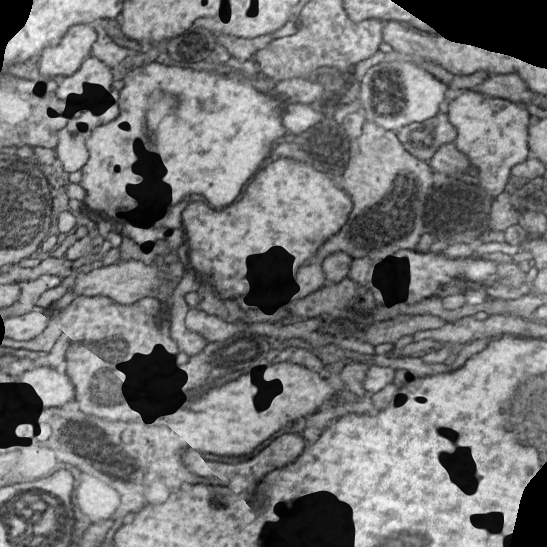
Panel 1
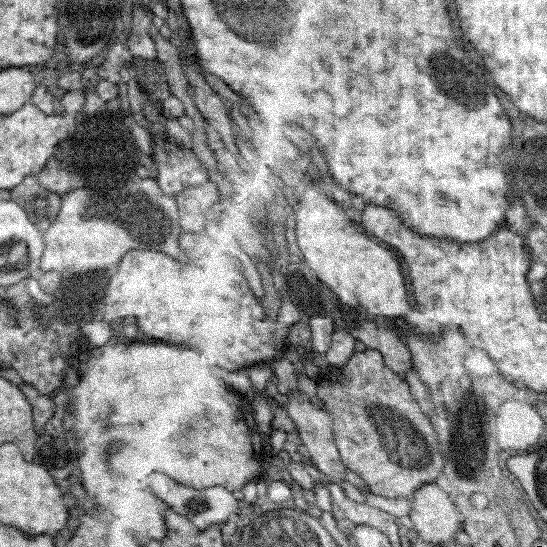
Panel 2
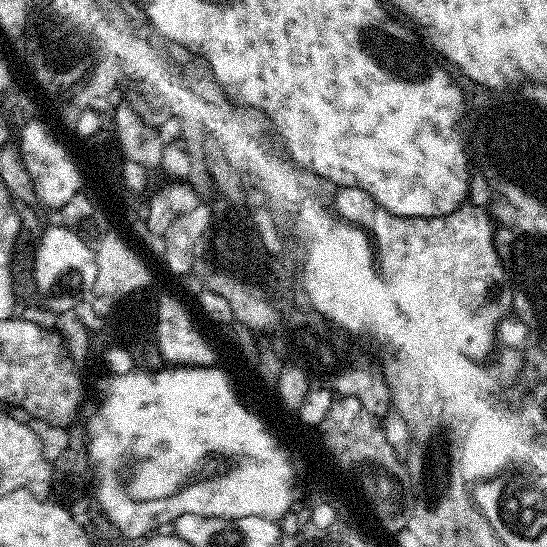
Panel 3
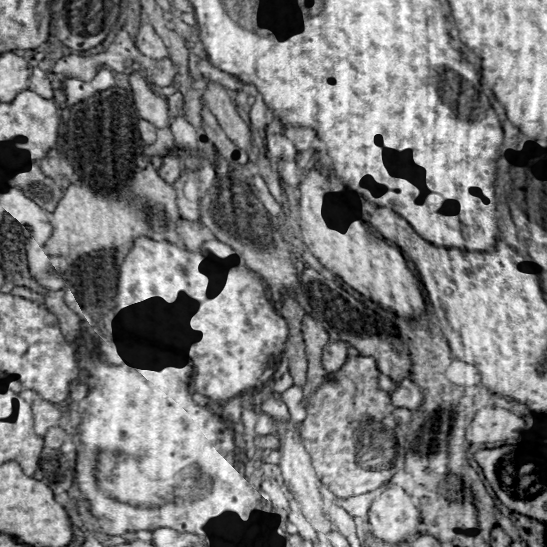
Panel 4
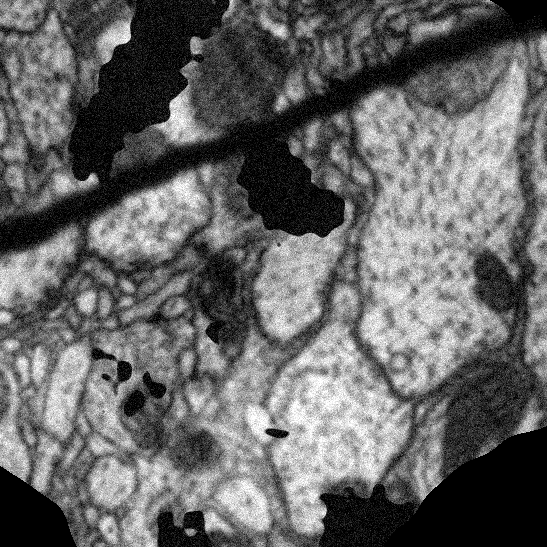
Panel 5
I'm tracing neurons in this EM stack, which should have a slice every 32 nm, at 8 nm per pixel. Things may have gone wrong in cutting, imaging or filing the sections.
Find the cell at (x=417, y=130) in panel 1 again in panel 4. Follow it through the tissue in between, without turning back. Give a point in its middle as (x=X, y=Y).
(x=30, y=179)

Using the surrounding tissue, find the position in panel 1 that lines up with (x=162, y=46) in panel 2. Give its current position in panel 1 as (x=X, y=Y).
(x=533, y=304)

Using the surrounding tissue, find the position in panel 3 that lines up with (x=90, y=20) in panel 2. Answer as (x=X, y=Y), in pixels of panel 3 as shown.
(x=66, y=38)

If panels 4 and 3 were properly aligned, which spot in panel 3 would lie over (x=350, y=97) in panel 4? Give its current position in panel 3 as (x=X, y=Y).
(x=293, y=73)

